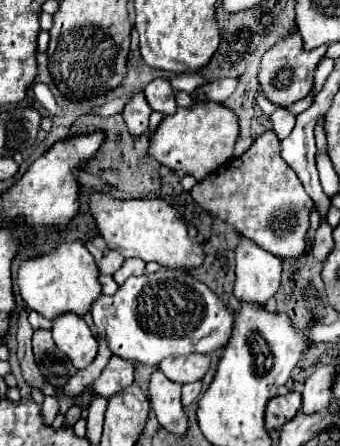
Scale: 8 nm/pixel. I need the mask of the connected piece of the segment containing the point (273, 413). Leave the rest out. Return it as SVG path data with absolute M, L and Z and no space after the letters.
M288 392L284 396L276 396L272 398L272 402L268 402L266 408L266 428L278 430L280 426L284 426L284 422L290 422L298 410L302 406L302 396L298 392Z

